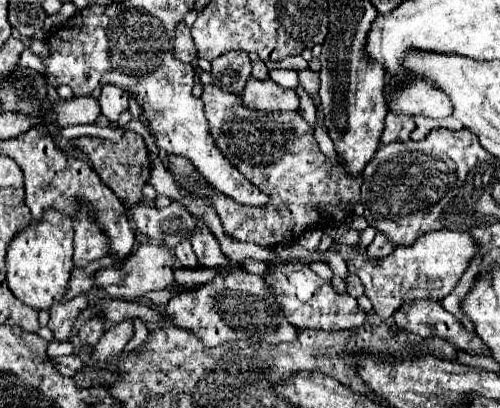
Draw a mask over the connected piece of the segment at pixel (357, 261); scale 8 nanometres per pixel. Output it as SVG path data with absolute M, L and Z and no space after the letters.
M439 230L425 234L415 246L393 250L383 262L367 262L365 252L357 252L349 260L349 272L359 276L365 286L365 296L373 302L373 312L383 318L415 300L443 300L457 286L469 262L479 256L479 242L465 232Z

